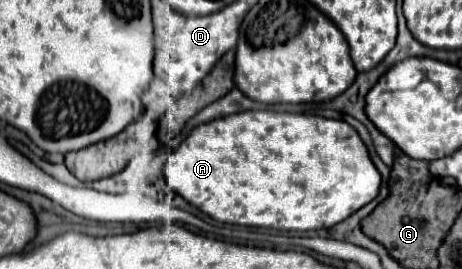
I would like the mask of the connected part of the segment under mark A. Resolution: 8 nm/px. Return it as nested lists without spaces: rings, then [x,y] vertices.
[[[247,110],[199,124],[179,148],[171,152],[165,164],[165,176],[179,196],[217,222],[287,232],[331,228],[343,222],[371,202],[381,184],[381,176],[375,170],[365,144],[349,124],[309,114],[271,110]]]

